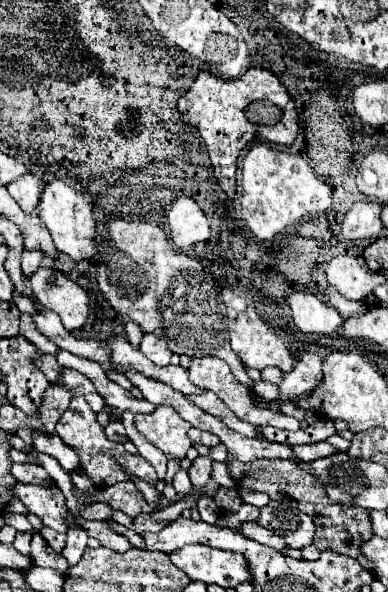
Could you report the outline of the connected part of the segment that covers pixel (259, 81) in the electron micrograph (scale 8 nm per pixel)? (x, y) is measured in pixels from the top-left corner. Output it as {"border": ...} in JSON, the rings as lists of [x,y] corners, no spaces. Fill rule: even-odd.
{"border":[[[250,67],[238,79],[222,79],[222,77],[212,75],[208,71],[198,73],[192,87],[178,99],[178,111],[180,111],[184,123],[188,123],[200,131],[200,135],[208,147],[208,155],[210,155],[216,179],[230,199],[234,199],[234,193],[236,193],[236,161],[238,161],[238,155],[250,141],[256,139],[256,125],[252,121],[260,121],[260,139],[262,141],[272,141],[278,145],[290,145],[290,143],[294,143],[294,139],[298,135],[298,113],[296,113],[294,101],[288,95],[286,87],[278,81],[278,77],[272,75],[272,71],[266,67]]]}

